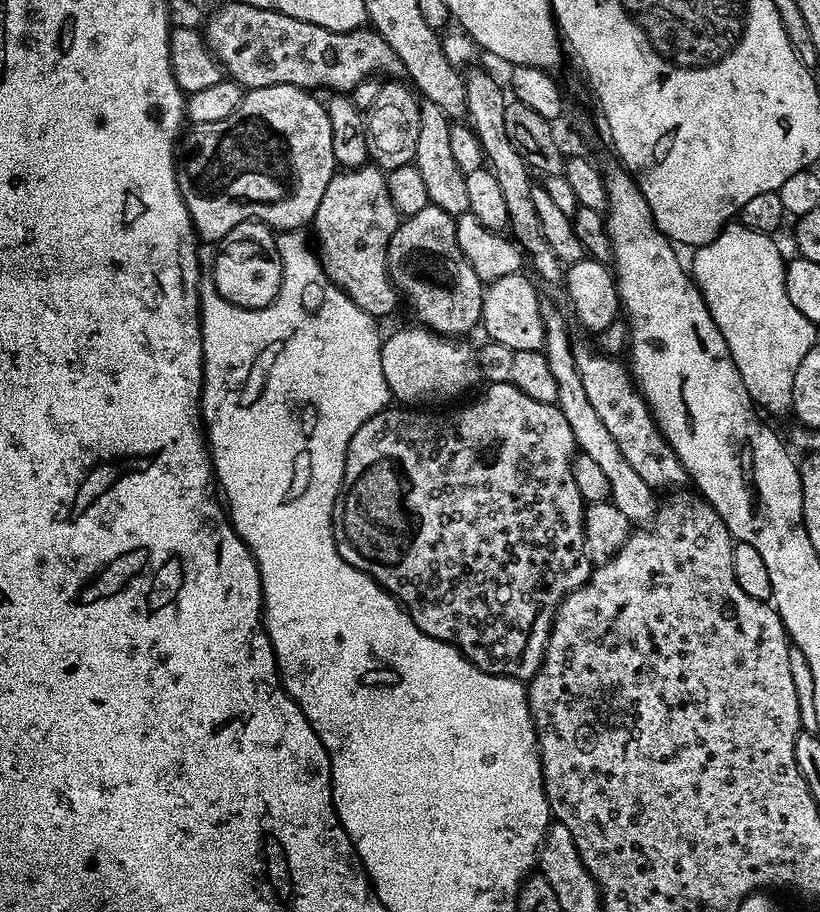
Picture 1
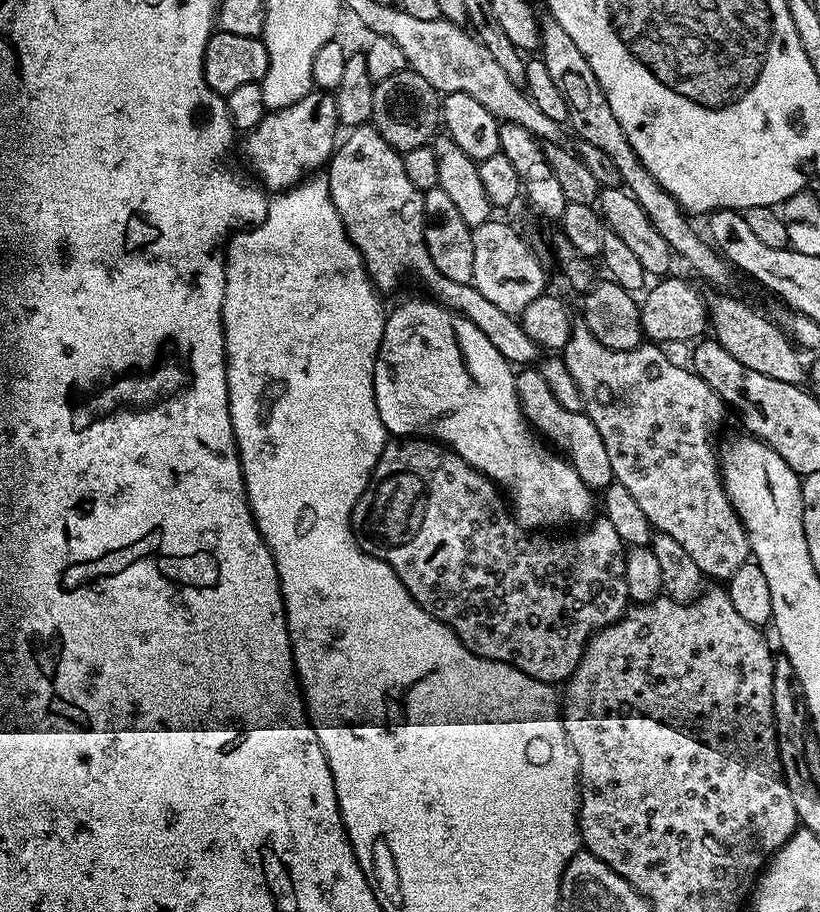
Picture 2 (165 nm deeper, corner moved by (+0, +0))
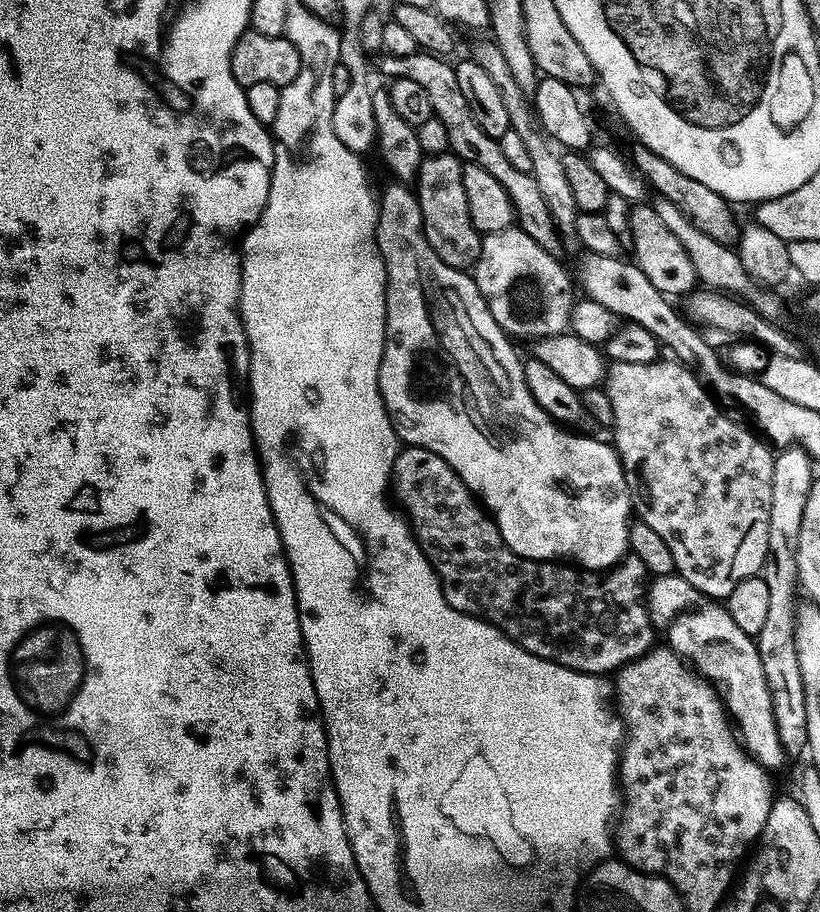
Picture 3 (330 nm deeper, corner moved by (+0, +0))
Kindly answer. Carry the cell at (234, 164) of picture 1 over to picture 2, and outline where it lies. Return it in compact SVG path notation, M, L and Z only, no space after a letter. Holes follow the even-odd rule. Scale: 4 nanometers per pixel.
M324 90L308 92L306 98L290 108L269 111L262 122L243 137L248 164L256 171L255 179L269 193L279 194L291 188L305 174L323 169L337 147L336 128L340 127L335 95Z

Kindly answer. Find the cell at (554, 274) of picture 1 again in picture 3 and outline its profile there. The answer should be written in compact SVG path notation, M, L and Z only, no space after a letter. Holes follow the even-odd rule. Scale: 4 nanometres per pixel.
M658 358L654 362L615 362L609 367L606 391L610 406L614 406L614 424L610 429L610 436L613 436L611 439L624 467L624 477L632 495L635 515L642 522L646 522L646 526L651 526L662 538L662 542L666 542L666 546L670 546L670 554L674 554L674 566L679 576L686 578L686 582L690 582L690 586L694 586L694 590L698 590L701 597L713 596L716 599L713 601L724 602L727 601L730 590L734 590L734 586L746 582L746 578L761 575L764 567L770 534L770 490L774 478L774 452L755 431L747 432L742 425L735 424L727 416L729 413L713 399L709 389L691 367L681 364L675 358L664 359Z

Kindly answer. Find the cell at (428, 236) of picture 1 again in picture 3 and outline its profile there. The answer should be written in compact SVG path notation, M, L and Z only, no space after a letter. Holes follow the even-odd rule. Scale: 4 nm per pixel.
M451 151L425 155L421 159L419 170L416 171L414 191L422 206L422 222L434 254L438 254L438 258L442 258L446 266L468 270L480 256L482 233L476 229L470 218L466 186L462 186L463 173L464 164L459 156Z

